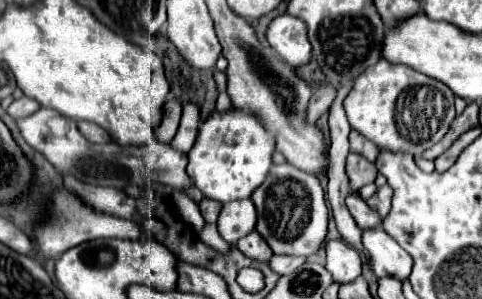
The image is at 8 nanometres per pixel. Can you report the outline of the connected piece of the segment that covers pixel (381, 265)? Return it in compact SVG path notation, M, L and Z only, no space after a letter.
M370 227L370 231L362 231L362 245L366 247L366 253L370 255L370 269L376 277L392 275L396 279L406 279L412 271L412 257L394 241L382 227Z

